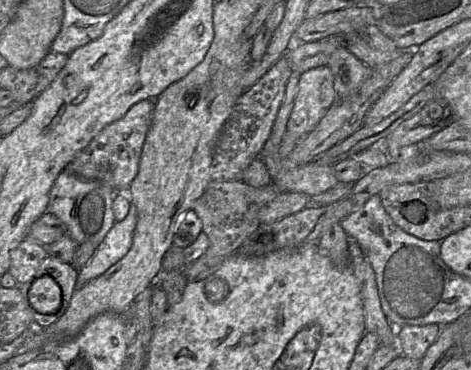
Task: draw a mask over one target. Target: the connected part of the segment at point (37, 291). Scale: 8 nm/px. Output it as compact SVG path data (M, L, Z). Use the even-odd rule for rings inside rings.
M49 275L35 278L28 292L31 307L41 314L57 313L62 305L62 291L59 284Z

